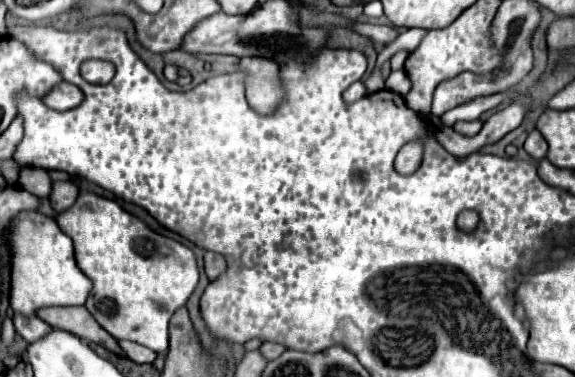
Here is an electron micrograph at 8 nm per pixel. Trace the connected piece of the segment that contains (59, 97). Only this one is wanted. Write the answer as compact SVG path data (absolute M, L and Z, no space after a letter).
M62 82L54 90L50 90L50 94L46 94L46 98L42 98L42 102L54 110L72 110L82 102L82 98L84 98L84 94L78 86L74 86L70 82Z

